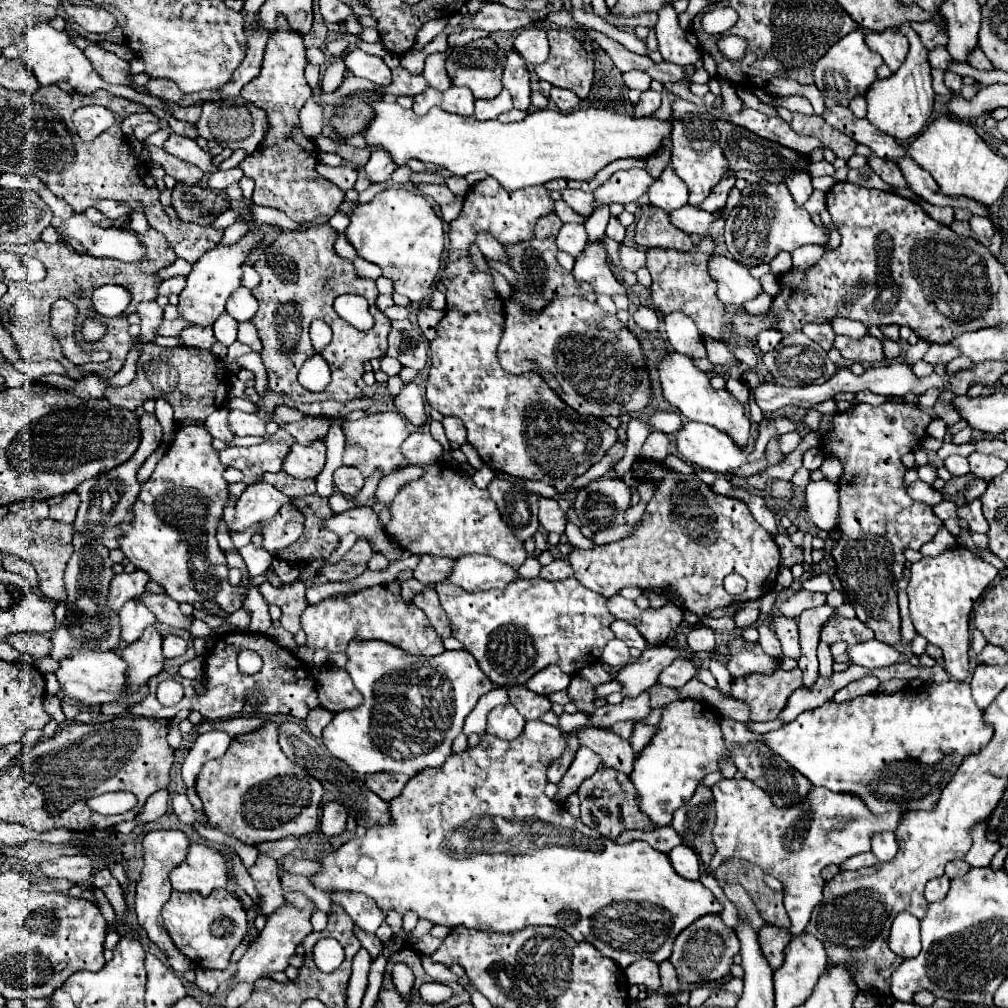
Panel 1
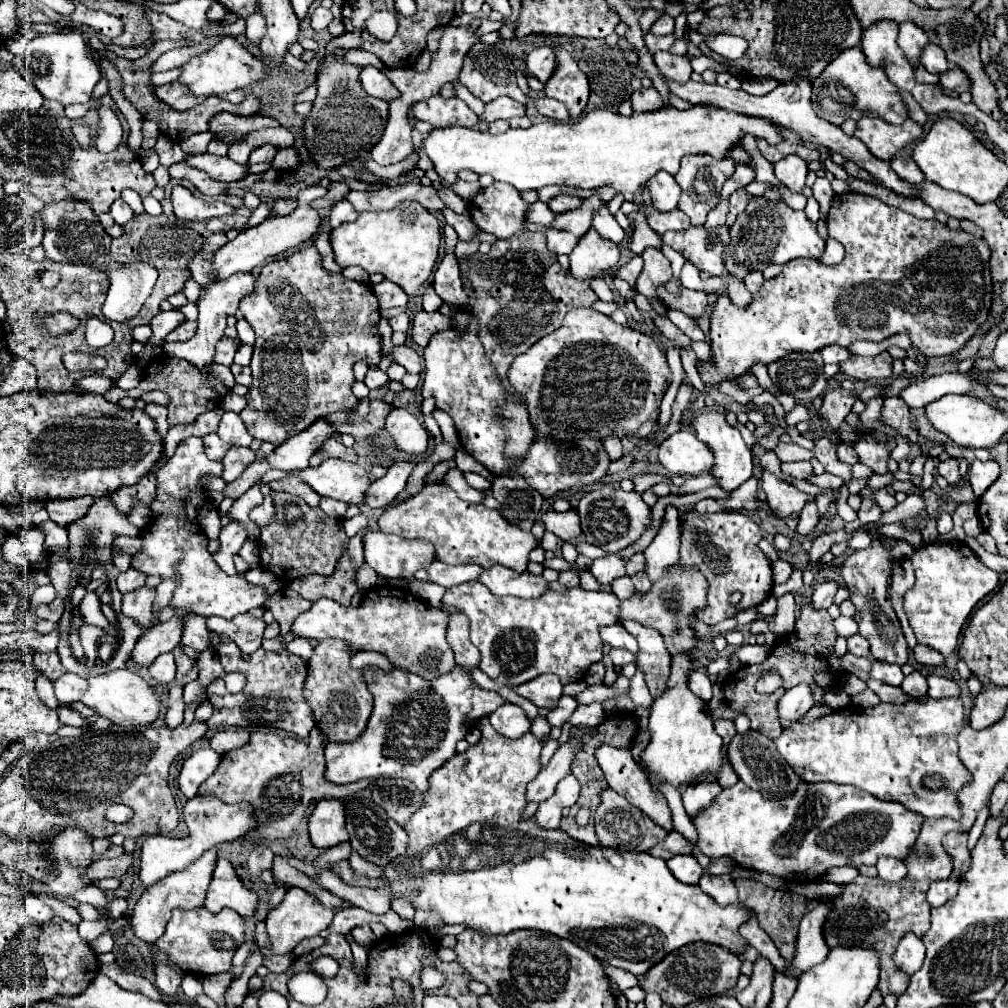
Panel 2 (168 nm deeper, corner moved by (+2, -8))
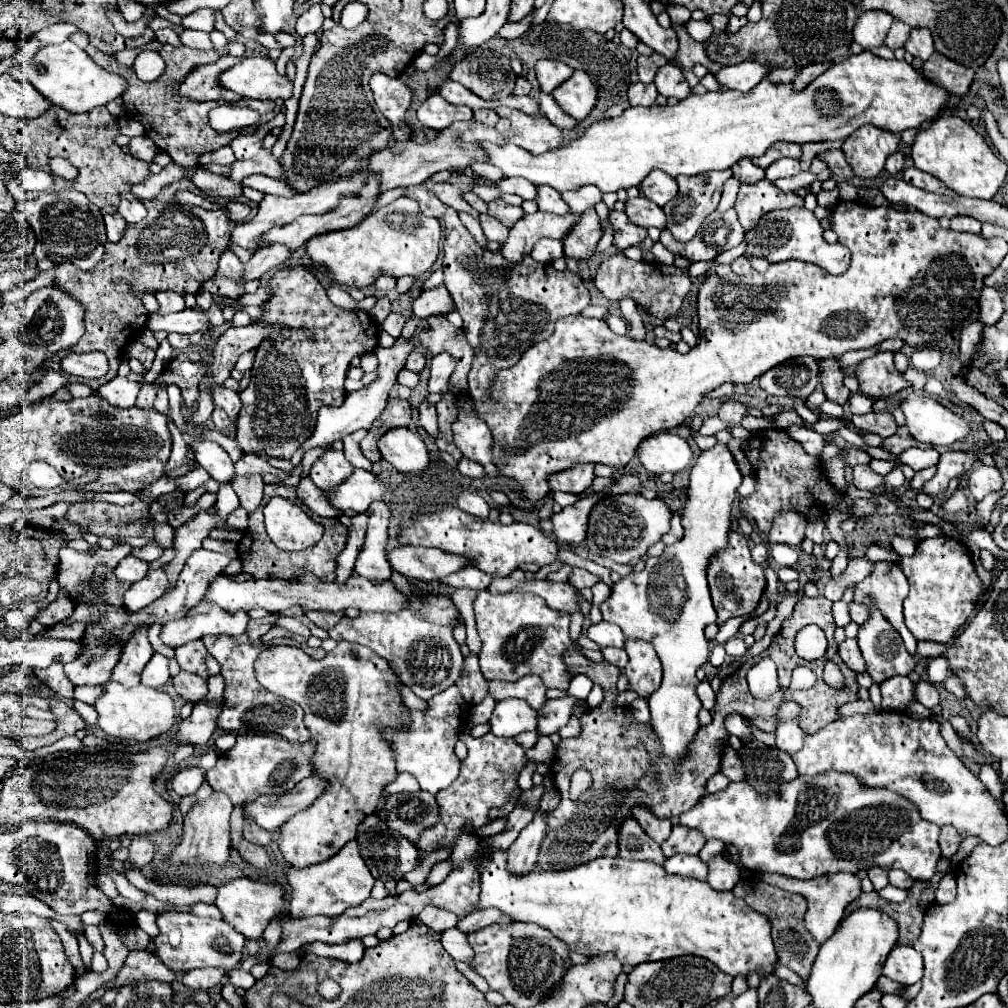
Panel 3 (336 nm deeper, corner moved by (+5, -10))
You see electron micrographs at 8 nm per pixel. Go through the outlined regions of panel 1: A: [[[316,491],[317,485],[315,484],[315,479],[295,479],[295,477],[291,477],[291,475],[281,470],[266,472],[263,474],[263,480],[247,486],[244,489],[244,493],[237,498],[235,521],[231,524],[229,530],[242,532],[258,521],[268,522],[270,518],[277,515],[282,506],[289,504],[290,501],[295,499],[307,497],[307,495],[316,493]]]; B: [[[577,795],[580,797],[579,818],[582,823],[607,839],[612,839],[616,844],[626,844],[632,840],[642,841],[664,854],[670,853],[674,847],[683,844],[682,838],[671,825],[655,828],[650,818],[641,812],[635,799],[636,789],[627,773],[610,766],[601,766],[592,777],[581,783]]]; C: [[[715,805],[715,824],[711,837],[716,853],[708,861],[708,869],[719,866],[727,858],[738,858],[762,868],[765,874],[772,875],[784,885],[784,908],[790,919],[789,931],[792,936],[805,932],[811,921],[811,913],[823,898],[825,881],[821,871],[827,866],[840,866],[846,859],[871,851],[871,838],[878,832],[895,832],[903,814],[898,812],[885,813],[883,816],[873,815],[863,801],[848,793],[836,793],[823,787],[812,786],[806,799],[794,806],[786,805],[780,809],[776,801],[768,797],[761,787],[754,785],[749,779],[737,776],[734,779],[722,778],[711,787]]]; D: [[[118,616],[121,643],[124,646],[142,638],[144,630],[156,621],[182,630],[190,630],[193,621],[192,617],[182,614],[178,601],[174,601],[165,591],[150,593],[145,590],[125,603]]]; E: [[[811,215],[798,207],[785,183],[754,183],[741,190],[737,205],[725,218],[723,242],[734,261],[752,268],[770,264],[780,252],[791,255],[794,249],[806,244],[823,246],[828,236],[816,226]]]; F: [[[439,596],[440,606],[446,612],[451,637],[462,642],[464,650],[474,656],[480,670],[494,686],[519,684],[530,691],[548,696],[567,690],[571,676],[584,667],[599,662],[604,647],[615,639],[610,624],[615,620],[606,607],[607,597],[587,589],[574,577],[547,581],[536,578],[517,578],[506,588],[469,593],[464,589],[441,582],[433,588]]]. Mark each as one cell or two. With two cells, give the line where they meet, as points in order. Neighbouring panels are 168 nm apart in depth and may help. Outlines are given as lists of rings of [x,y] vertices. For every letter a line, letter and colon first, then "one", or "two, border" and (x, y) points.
A: two, border (263, 480), (276, 486), (290, 500)
B: two, border (655, 828), (649, 830), (626, 829), (613, 840)
C: one
D: two, border (134, 598), (139, 600), (157, 620)
E: one
F: two, border (571, 675), (555, 664), (549, 664), (538, 670), (524, 684)

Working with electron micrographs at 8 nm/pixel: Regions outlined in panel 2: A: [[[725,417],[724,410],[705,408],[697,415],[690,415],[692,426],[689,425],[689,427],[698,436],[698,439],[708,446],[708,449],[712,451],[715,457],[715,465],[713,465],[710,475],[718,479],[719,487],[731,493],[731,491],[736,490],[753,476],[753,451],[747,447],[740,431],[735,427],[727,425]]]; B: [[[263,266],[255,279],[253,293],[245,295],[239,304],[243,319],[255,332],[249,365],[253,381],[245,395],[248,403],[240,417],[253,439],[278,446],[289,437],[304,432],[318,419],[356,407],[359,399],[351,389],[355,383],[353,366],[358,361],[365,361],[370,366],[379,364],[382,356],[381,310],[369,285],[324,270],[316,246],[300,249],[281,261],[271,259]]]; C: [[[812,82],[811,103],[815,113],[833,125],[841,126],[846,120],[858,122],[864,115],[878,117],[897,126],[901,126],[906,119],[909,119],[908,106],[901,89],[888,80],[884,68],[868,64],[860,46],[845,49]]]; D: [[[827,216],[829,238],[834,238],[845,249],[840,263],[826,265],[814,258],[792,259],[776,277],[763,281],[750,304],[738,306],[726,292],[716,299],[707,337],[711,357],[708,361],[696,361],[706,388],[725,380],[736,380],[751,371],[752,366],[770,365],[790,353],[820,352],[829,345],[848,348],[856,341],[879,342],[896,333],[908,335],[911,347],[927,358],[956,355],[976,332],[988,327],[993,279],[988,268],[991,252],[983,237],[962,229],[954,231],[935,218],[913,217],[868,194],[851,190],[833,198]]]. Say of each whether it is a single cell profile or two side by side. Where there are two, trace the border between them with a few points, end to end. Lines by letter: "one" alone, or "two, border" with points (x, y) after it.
A: one
B: one
C: one
D: one

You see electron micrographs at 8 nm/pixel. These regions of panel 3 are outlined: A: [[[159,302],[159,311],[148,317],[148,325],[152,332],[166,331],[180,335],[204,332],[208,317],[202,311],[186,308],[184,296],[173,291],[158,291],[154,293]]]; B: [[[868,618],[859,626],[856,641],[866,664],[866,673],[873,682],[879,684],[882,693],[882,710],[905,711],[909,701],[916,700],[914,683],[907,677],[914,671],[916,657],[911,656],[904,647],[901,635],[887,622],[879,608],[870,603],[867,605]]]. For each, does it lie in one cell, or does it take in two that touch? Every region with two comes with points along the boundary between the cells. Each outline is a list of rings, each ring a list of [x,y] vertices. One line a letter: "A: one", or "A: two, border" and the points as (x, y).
A: two, border (186, 308), (173, 312), (157, 312)
B: two, border (906, 676), (895, 674), (885, 678), (879, 684)

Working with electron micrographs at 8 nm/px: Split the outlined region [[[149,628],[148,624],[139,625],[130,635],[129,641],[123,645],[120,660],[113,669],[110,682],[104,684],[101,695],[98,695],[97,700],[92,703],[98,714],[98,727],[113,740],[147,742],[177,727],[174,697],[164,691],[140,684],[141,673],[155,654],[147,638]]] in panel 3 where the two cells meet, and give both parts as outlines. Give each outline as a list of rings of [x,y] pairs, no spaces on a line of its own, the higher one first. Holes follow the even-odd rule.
[[[139,625],[123,645],[120,660],[114,667],[110,681],[122,683],[125,687],[136,687],[140,684],[141,673],[149,663],[155,650],[147,638],[150,626]]]
[[[110,681],[104,684],[101,695],[92,706],[98,714],[98,727],[113,740],[147,742],[156,736],[163,736],[177,727],[177,713],[174,697],[139,684],[136,687],[125,687],[122,683]]]

